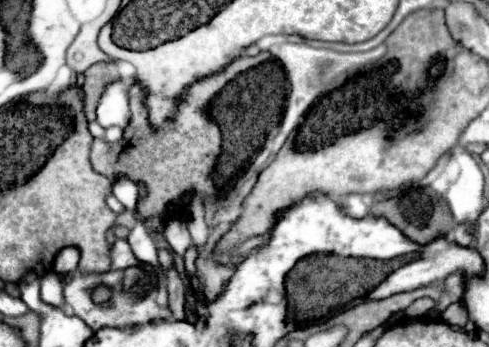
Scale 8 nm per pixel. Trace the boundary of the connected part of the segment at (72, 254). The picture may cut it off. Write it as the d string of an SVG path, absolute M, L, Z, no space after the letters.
M66 247L58 253L54 261L54 271L60 275L74 273L78 269L78 259L80 259L80 251L76 247Z

